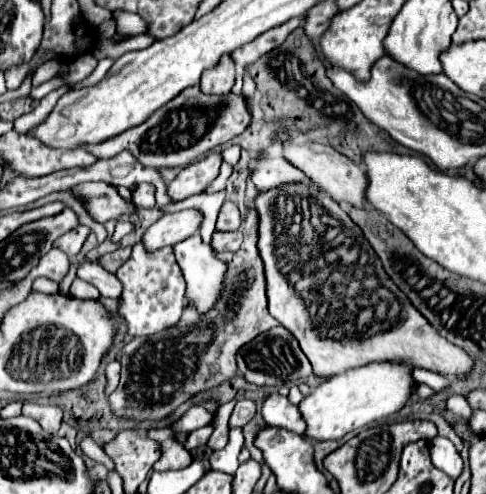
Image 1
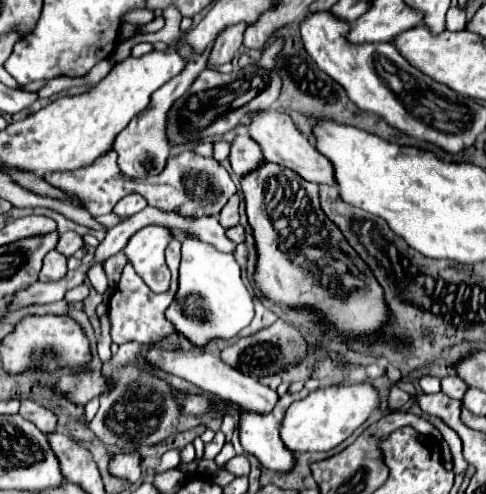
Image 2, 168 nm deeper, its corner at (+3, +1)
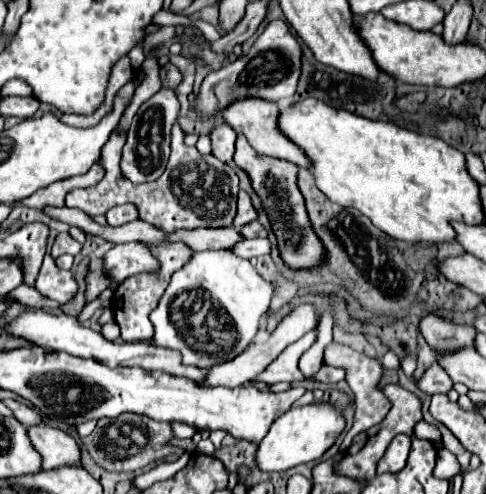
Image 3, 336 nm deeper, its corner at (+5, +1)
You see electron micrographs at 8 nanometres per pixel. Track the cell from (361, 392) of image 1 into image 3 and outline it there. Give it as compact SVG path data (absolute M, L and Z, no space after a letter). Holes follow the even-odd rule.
M330 401L292 407L272 423L268 435L258 445L256 451L258 467L270 473L270 471L284 471L300 463L316 461L334 445L334 441L344 431L344 427L346 427L346 419L342 411Z

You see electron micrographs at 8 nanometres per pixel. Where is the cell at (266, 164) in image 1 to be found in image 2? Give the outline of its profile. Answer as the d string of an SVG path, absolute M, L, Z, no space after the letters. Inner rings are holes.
M238 133L234 137L234 141L230 143L228 161L230 161L230 165L234 165L234 173L238 177L242 177L242 173L254 169L254 165L260 165L264 161L264 157L248 133Z

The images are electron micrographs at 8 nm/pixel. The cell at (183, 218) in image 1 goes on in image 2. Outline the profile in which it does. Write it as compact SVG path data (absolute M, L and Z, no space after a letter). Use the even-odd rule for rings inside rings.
M150 225L134 233L122 249L128 263L154 293L164 293L170 287L170 269L164 263L164 249L170 239L172 237L166 227Z

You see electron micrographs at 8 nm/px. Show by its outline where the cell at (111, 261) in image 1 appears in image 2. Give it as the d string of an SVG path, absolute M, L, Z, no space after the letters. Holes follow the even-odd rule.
M116 253L114 257L110 257L110 259L102 265L102 267L104 267L104 273L106 273L106 277L108 277L108 287L110 287L110 291L116 289L116 285L118 285L118 281L120 281L120 275L122 275L122 269L124 269L126 263L128 263L126 257L122 257L122 253Z

